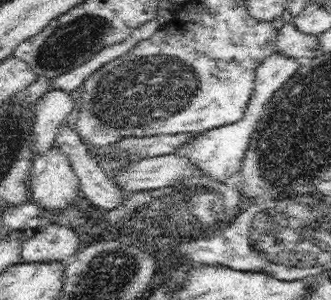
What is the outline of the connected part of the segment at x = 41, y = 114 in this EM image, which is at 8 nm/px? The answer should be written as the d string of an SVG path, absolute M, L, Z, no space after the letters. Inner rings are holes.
M50 89L36 102L34 111L34 137L32 149L34 157L46 153L55 145L56 135L62 125L67 124L66 117L74 109L74 102L68 92L60 89Z

